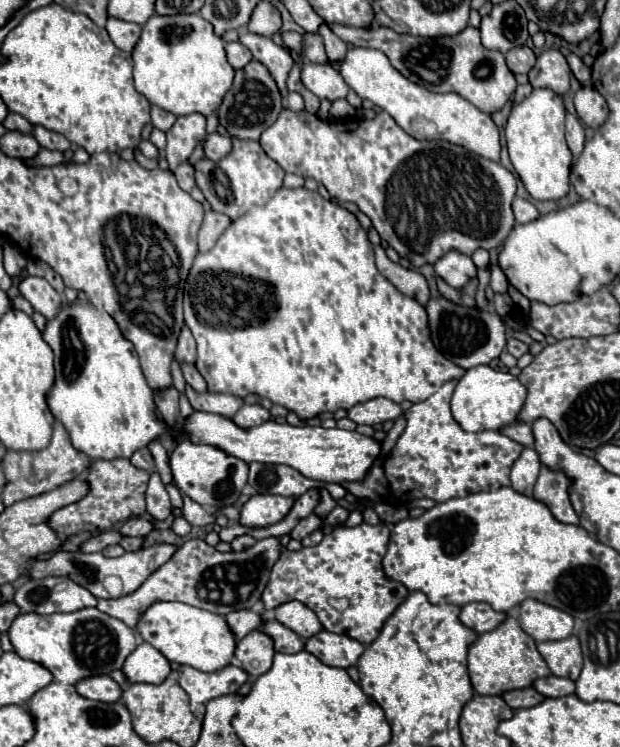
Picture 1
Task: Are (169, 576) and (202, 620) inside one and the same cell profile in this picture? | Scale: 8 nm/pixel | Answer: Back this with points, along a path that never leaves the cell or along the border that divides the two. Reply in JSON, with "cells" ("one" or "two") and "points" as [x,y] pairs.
{"cells":"two","points":[[134,630],[137,627],[137,623],[141,620],[143,613],[153,603],[158,602],[178,601],[179,603],[202,607],[205,611],[225,616]]}

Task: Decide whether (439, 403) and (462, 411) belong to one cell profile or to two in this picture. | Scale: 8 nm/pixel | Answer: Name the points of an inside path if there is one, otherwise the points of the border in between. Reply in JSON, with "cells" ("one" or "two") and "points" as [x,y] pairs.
{"cells":"two","points":[[458,380],[450,402],[450,408],[455,421],[465,431],[471,433],[488,430],[500,431]]}

